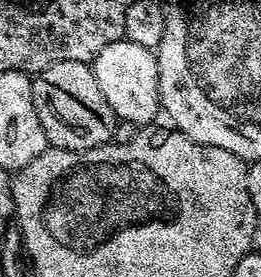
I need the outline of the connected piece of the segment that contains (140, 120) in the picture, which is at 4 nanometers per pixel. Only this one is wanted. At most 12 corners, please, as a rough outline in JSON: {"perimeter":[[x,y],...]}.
{"perimeter":[[125,38],[95,56],[119,120],[160,115],[159,58]]}

